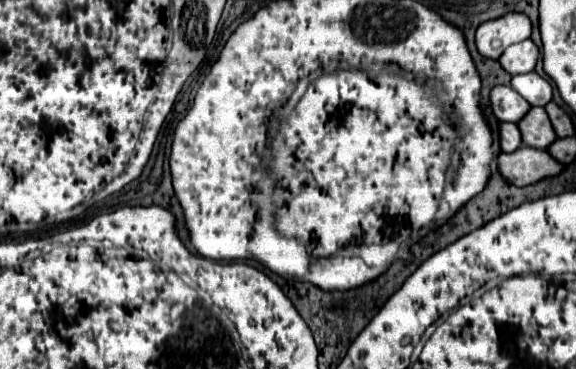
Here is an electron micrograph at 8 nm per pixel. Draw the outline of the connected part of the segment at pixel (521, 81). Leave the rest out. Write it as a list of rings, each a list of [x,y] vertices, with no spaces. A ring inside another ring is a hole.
[[[524,73],[512,77],[512,87],[526,99],[530,105],[544,107],[552,101],[552,85],[542,79],[538,73]]]

